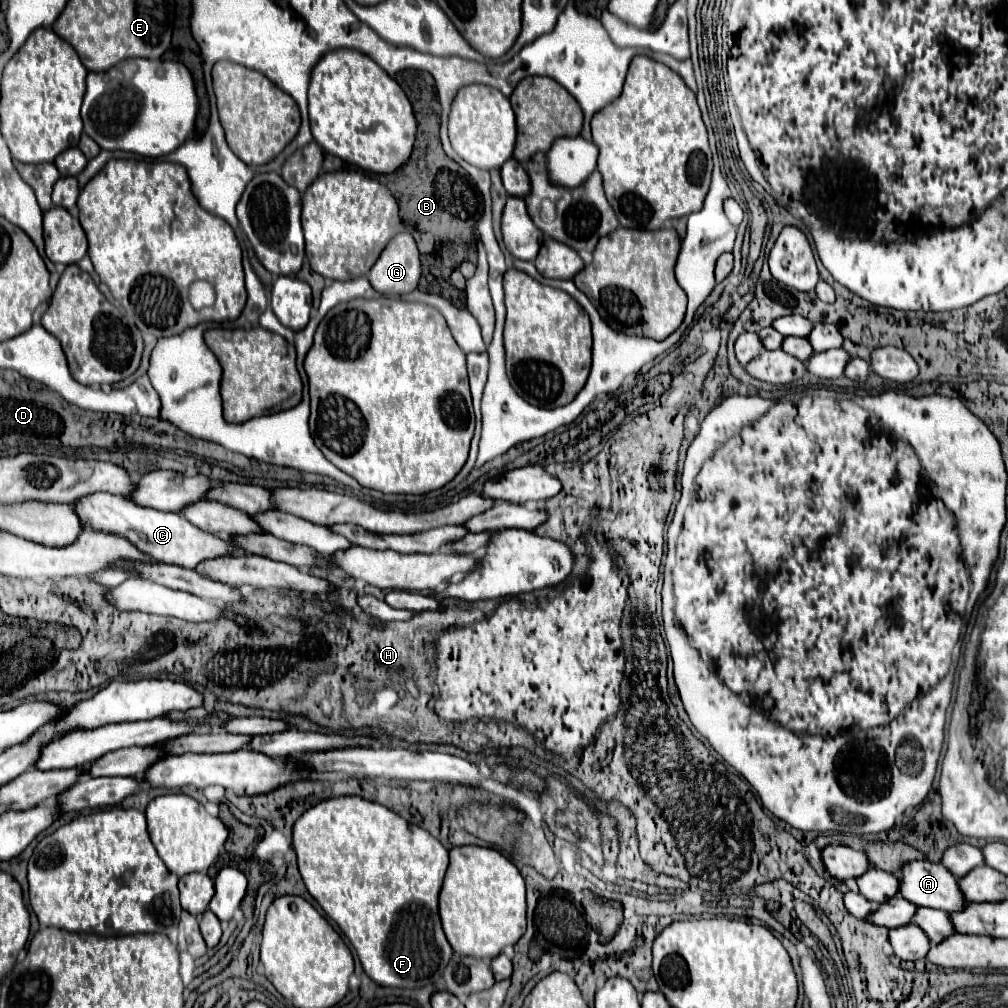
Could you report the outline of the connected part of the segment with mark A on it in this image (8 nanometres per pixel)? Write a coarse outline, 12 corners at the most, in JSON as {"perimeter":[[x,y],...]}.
{"perimeter":[[943,864],[903,866],[901,896],[917,906],[961,912],[957,876]]}

